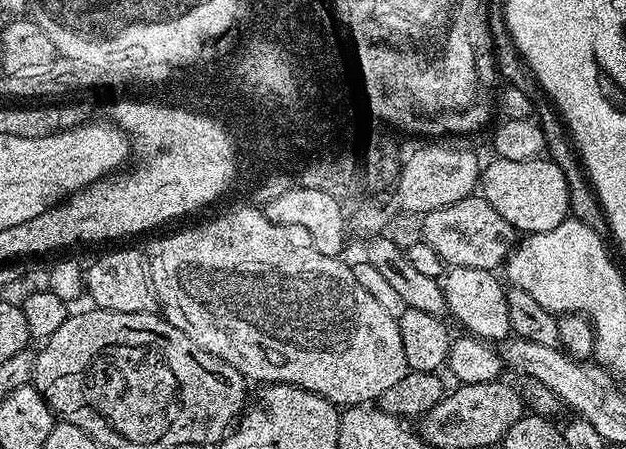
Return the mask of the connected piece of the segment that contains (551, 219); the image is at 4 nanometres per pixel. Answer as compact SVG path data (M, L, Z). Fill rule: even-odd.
M542 156L535 160L503 160L492 159L493 163L482 169L479 183L479 194L522 235L551 232L551 228L559 228L569 212L569 189L563 172L559 172L552 160Z

